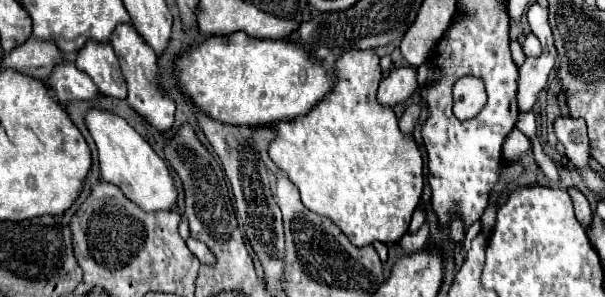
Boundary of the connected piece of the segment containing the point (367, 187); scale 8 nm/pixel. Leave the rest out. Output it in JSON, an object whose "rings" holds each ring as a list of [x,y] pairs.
{"rings":[[[358,50],[346,52],[336,60],[332,90],[308,114],[288,122],[276,122],[272,126],[276,138],[268,146],[270,160],[286,172],[292,184],[300,190],[302,204],[316,214],[332,218],[354,246],[366,246],[374,240],[384,244],[396,242],[408,230],[424,188],[424,164],[414,138],[402,136],[392,108],[378,106],[376,102],[380,78],[382,70],[376,54],[366,52],[362,56]]]}

